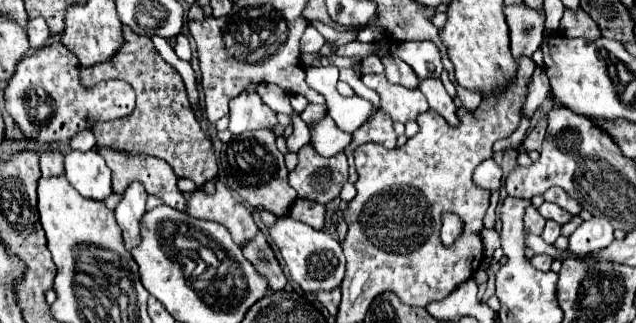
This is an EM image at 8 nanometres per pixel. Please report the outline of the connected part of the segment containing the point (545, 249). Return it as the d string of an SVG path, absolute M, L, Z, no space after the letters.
M526 235L526 245L530 249L534 249L534 253L546 253L554 259L564 259L566 257L566 251L558 251L558 249L554 249L554 245L546 245L544 239L538 237L538 235Z

